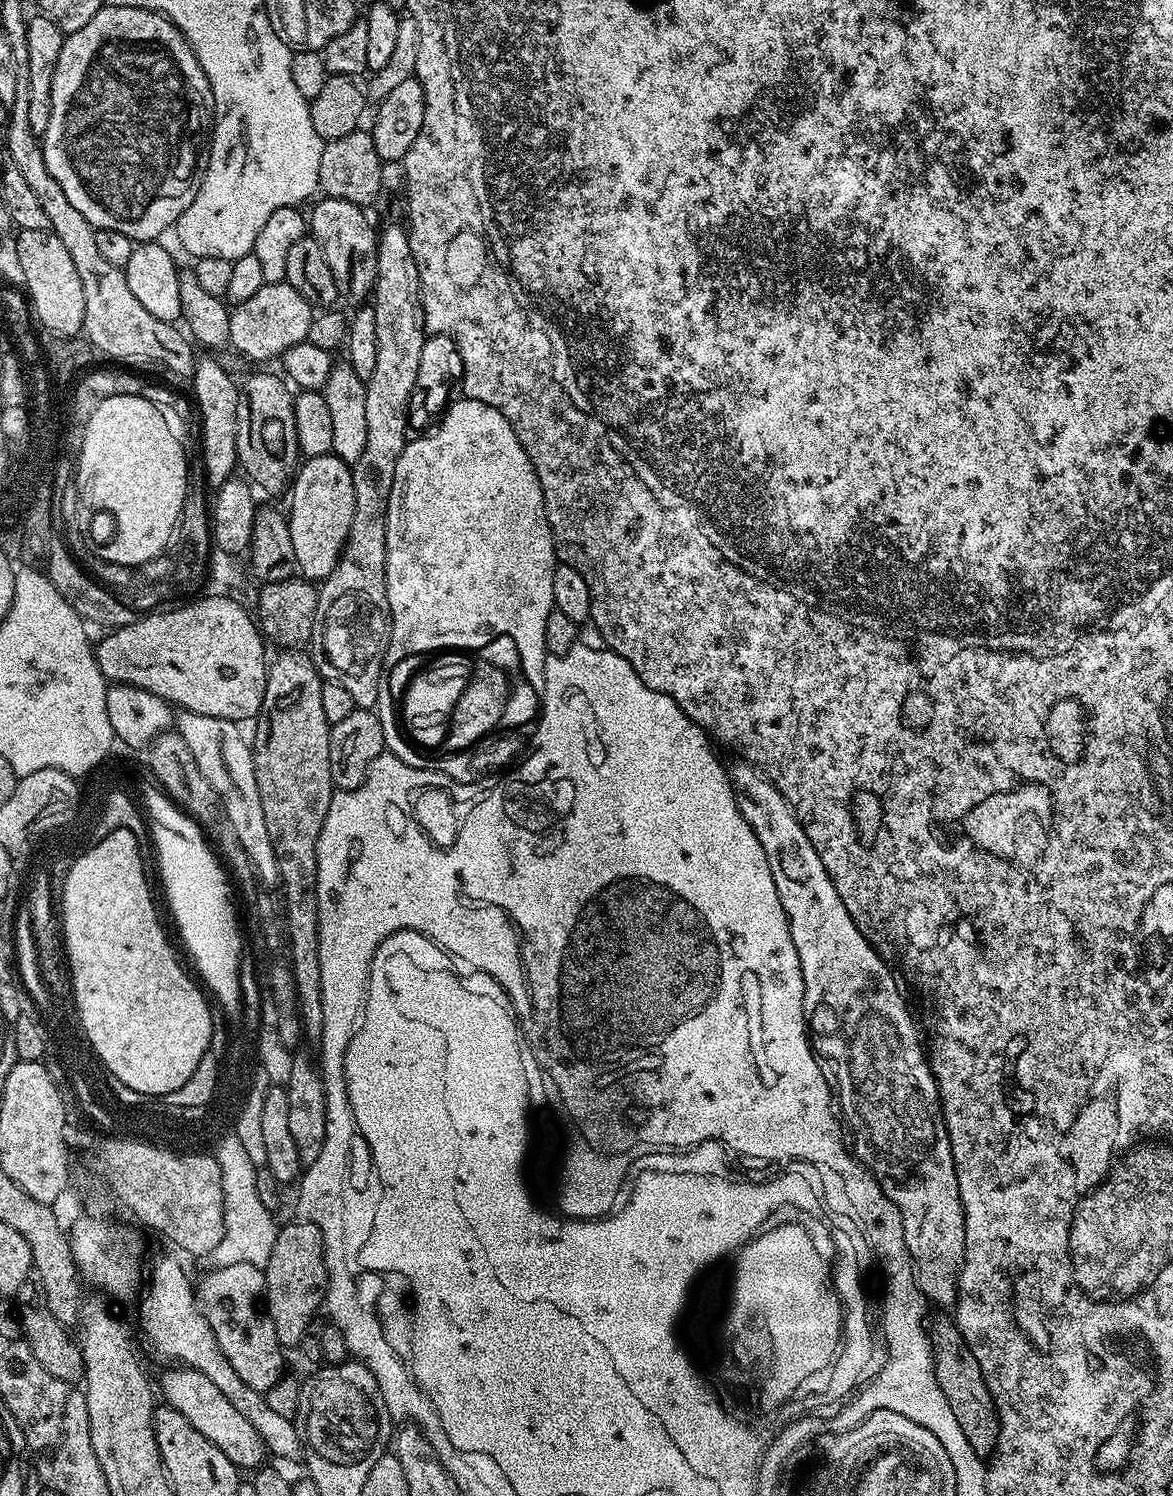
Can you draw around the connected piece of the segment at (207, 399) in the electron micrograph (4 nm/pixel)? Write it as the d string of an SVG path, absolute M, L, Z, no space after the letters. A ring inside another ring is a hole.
M201 355L196 362L196 369L192 371L190 383L192 383L192 392L195 407L200 407L200 440L198 439L198 447L202 453L204 460L204 476L207 483L213 489L218 489L225 484L227 480L233 479L234 473L237 471L238 461L236 458L236 447L238 446L238 394L240 393L237 381L232 381L232 376L214 360L213 355Z

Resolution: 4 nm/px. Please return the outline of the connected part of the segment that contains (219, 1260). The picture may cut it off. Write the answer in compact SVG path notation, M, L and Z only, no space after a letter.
M229 1142L224 1144L220 1152L221 1168L224 1168L224 1187L227 1199L224 1201L224 1233L218 1246L210 1254L212 1268L235 1266L238 1262L246 1262L250 1266L264 1269L270 1262L270 1254L274 1248L278 1223L276 1216L262 1201L258 1199L258 1182L256 1181L257 1167L248 1163L247 1156L240 1144Z

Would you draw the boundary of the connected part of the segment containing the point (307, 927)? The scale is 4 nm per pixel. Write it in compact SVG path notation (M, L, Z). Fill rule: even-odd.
M284 650L279 653L280 657L274 659L268 666L268 677L266 678L266 694L260 707L259 716L255 717L256 737L251 737L252 757L254 758L254 778L258 778L258 794L262 798L262 814L266 814L266 830L270 830L270 842L274 842L274 850L278 858L278 870L280 871L280 883L282 893L284 892L284 924L288 927L286 940L288 948L290 944L289 967L294 974L295 992L298 1015L301 1022L301 1033L303 1039L318 1046L322 1038L322 1026L325 1015L322 1014L321 1000L321 962L318 960L318 898L316 897L316 875L318 874L318 858L316 857L316 847L318 846L318 834L322 834L322 822L326 822L326 814L330 810L334 785L330 778L330 725L326 722L326 713L322 711L322 677L316 663L311 655L304 650Z

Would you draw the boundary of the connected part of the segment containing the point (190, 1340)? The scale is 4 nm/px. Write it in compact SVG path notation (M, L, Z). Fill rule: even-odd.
M160 1256L153 1262L152 1277L149 1280L147 1277L146 1287L139 1297L140 1328L153 1354L206 1374L206 1378L210 1378L210 1382L222 1390L222 1395L250 1421L250 1426L258 1430L258 1438L262 1438L265 1449L271 1455L273 1452L284 1460L299 1461L302 1456L299 1427L293 1421L282 1418L282 1414L270 1410L264 1401L264 1393L254 1390L254 1386L246 1386L234 1366L230 1366L230 1360L222 1354L222 1346L218 1346L218 1338L214 1338L214 1330L210 1330L210 1322L206 1322L206 1314L200 1309L193 1281L188 1281L180 1265L181 1257L176 1256Z

